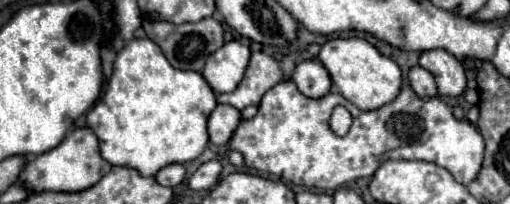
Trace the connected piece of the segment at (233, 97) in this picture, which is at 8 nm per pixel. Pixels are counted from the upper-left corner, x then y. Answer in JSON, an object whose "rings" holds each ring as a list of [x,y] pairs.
{"rings":[[[254,52],[248,64],[248,70],[240,82],[240,86],[230,94],[218,94],[218,104],[230,104],[236,110],[242,110],[246,106],[256,106],[264,92],[268,92],[272,86],[276,86],[282,80],[282,68],[280,62],[266,54],[266,52]]]}

